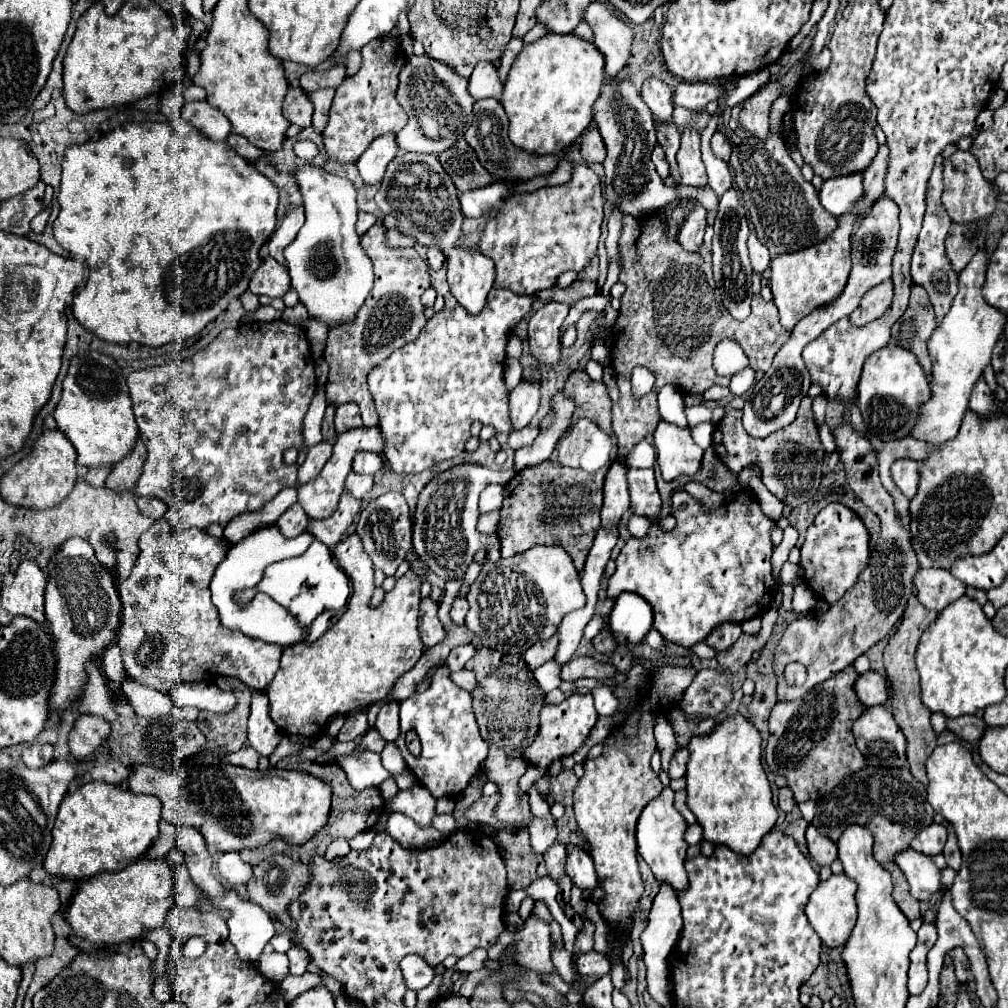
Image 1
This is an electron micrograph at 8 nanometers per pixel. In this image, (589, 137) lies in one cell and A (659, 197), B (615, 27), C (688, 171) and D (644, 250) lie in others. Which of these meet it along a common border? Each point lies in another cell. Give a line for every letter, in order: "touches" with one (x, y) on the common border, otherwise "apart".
A: touches (602, 140)
B: apart
C: apart
D: apart

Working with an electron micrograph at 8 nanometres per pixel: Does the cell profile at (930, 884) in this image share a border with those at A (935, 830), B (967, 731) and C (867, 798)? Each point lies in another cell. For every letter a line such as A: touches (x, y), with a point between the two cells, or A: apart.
A: touches (919, 852)
B: apart
C: touches (898, 852)

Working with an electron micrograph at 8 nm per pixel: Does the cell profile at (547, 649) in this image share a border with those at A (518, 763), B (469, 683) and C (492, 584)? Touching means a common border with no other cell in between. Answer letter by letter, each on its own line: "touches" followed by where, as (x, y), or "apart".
A: touches (526, 663)
B: apart
C: touches (537, 642)

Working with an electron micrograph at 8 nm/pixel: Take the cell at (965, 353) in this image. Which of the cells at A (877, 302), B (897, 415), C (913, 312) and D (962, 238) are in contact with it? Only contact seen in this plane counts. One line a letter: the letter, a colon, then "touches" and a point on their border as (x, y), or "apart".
A: apart
B: touches (922, 402)
C: touches (927, 348)
D: touches (970, 260)

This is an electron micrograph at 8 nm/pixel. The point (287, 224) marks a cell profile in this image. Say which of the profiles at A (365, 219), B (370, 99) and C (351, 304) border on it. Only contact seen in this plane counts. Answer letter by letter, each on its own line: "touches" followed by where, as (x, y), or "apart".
A: apart
B: apart
C: touches (296, 234)

